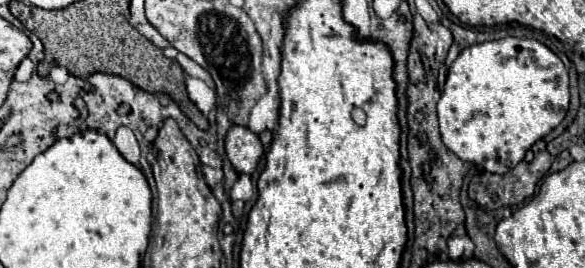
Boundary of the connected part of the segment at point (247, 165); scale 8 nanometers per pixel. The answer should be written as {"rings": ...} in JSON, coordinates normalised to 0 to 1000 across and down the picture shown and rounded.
{"rings":[[[395,470],[385,507],[385,567],[405,642],[429,649],[450,575],[450,537],[422,470]]]}

